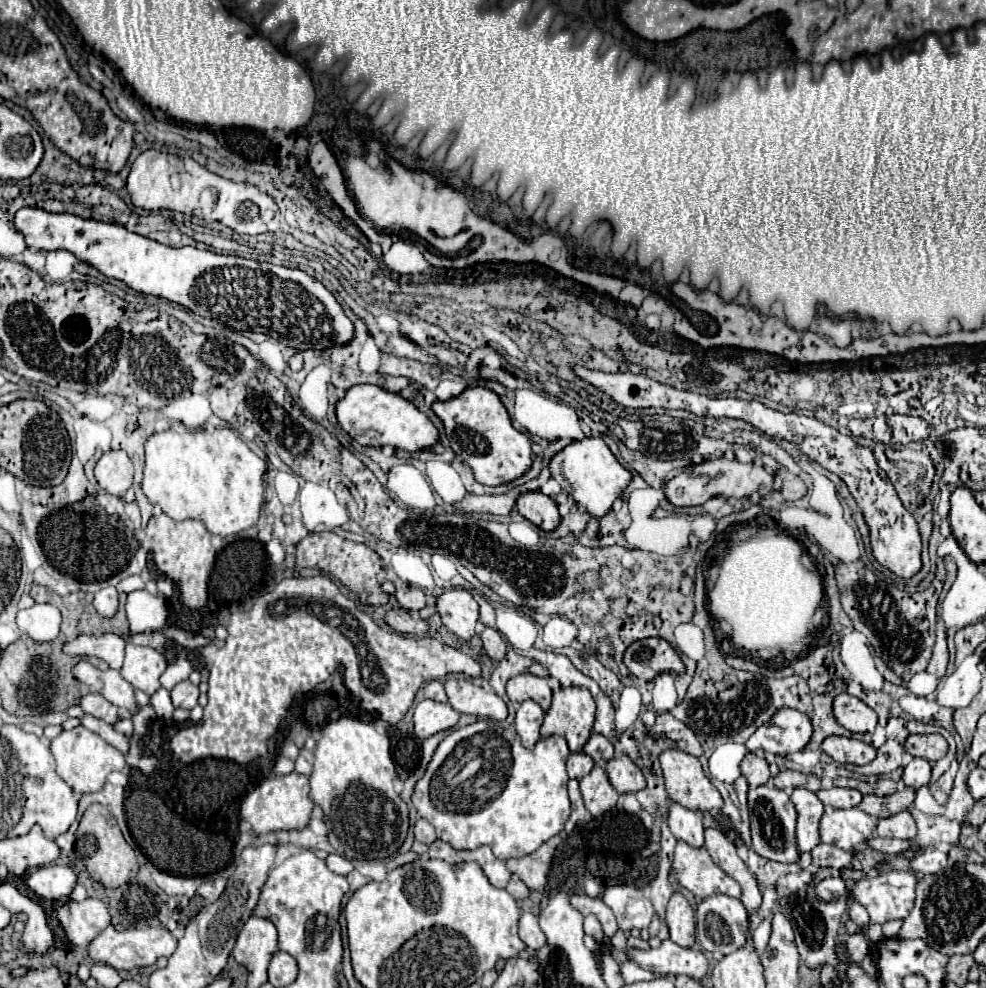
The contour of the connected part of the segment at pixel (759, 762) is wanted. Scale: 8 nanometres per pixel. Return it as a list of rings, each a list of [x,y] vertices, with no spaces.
[[[748,751],[740,763],[740,769],[742,769],[742,775],[748,779],[748,783],[752,787],[758,787],[758,785],[764,785],[768,779],[770,779],[770,771],[768,771],[768,763],[764,757],[758,757],[756,753]]]

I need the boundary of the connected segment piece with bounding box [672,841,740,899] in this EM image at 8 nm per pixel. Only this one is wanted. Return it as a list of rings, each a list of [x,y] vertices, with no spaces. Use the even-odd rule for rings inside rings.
[[[680,841],[674,849],[672,867],[676,869],[678,883],[700,899],[718,893],[740,897],[740,885],[712,861],[706,849],[690,849],[690,845]]]

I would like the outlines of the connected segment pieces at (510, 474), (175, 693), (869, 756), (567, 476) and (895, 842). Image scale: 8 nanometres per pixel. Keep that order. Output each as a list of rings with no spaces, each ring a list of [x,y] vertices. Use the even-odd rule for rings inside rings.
[[[468,387],[446,401],[434,401],[432,411],[444,423],[452,451],[460,455],[482,485],[500,485],[520,477],[532,465],[532,441],[516,431],[500,397],[486,387]]]
[[[182,681],[170,691],[170,697],[172,697],[174,707],[192,709],[198,703],[198,687],[192,685],[190,681]]]
[[[840,735],[826,737],[822,741],[820,749],[838,763],[866,765],[876,757],[876,749],[870,743],[864,743],[864,741],[858,741],[852,737],[840,737]]]
[[[584,437],[580,441],[570,443],[562,451],[558,451],[550,459],[550,473],[560,483],[562,491],[566,491],[578,505],[582,505],[590,515],[604,517],[612,503],[620,497],[622,489],[630,483],[632,473],[618,463],[602,437]]]
[[[872,837],[868,839],[864,845],[886,853],[886,855],[900,855],[906,849],[918,849],[916,845],[912,845],[912,841],[902,841],[902,839],[882,839],[882,837]]]

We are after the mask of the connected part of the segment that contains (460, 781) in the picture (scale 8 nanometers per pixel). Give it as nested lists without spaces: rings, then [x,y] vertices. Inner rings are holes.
[[[476,721],[468,727],[454,729],[436,749],[426,775],[418,781],[412,801],[418,809],[418,815],[434,825],[438,839],[450,843],[454,849],[478,849],[480,845],[490,845],[498,859],[524,857],[536,851],[544,841],[558,835],[564,829],[566,819],[570,817],[568,801],[568,773],[566,761],[570,749],[564,737],[540,739],[534,749],[526,749],[520,743],[514,727],[498,727],[488,721]],[[474,739],[482,739],[484,745],[474,747]],[[482,757],[482,765],[476,771],[466,769],[472,759]]]

